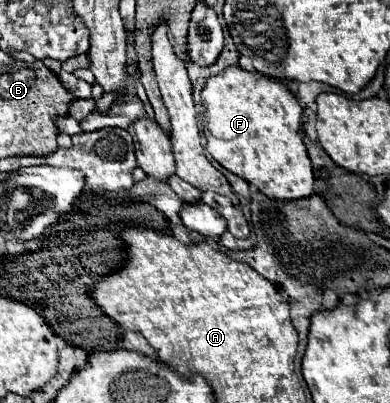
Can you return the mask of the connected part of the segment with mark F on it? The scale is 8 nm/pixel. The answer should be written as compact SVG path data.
M231 67L211 79L207 79L201 93L201 103L205 111L205 139L211 157L223 165L227 171L255 185L263 195L275 201L297 201L313 195L315 177L307 149L303 145L303 107L295 95L287 89L283 81L263 77L261 73L249 73L241 67Z

